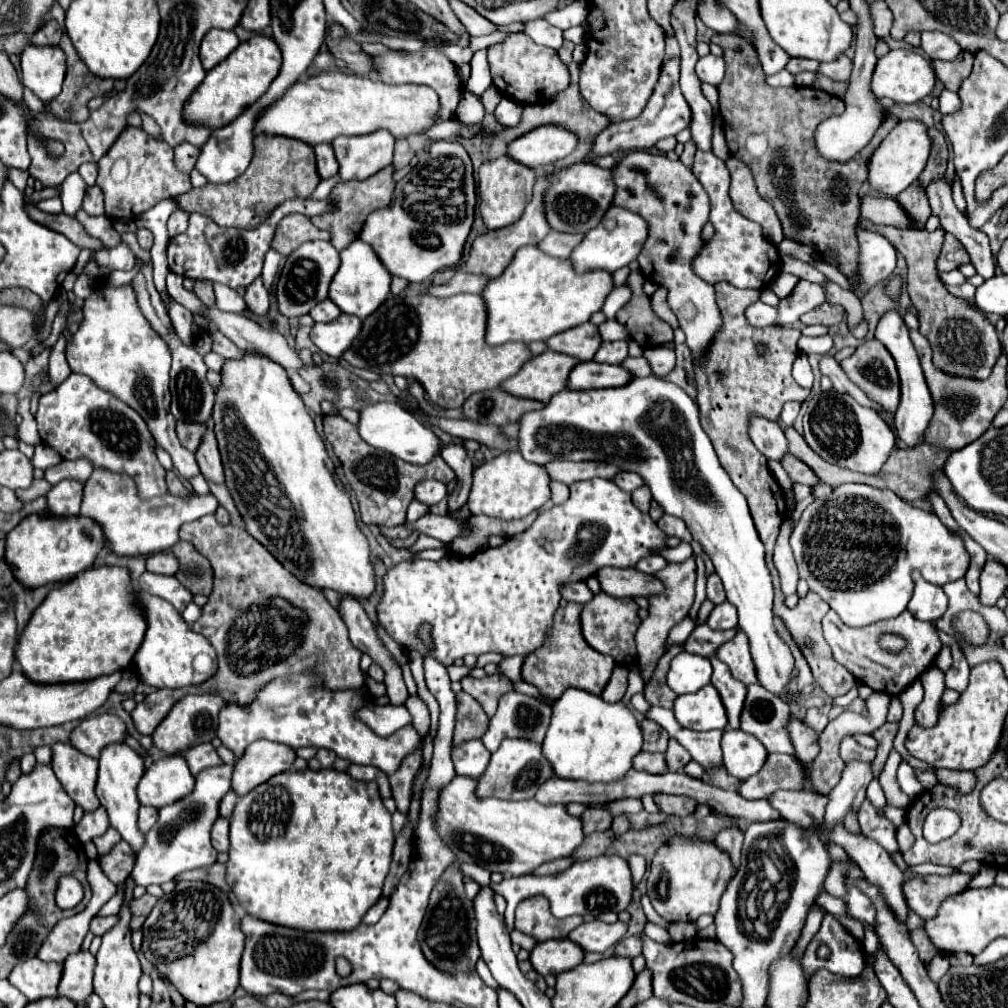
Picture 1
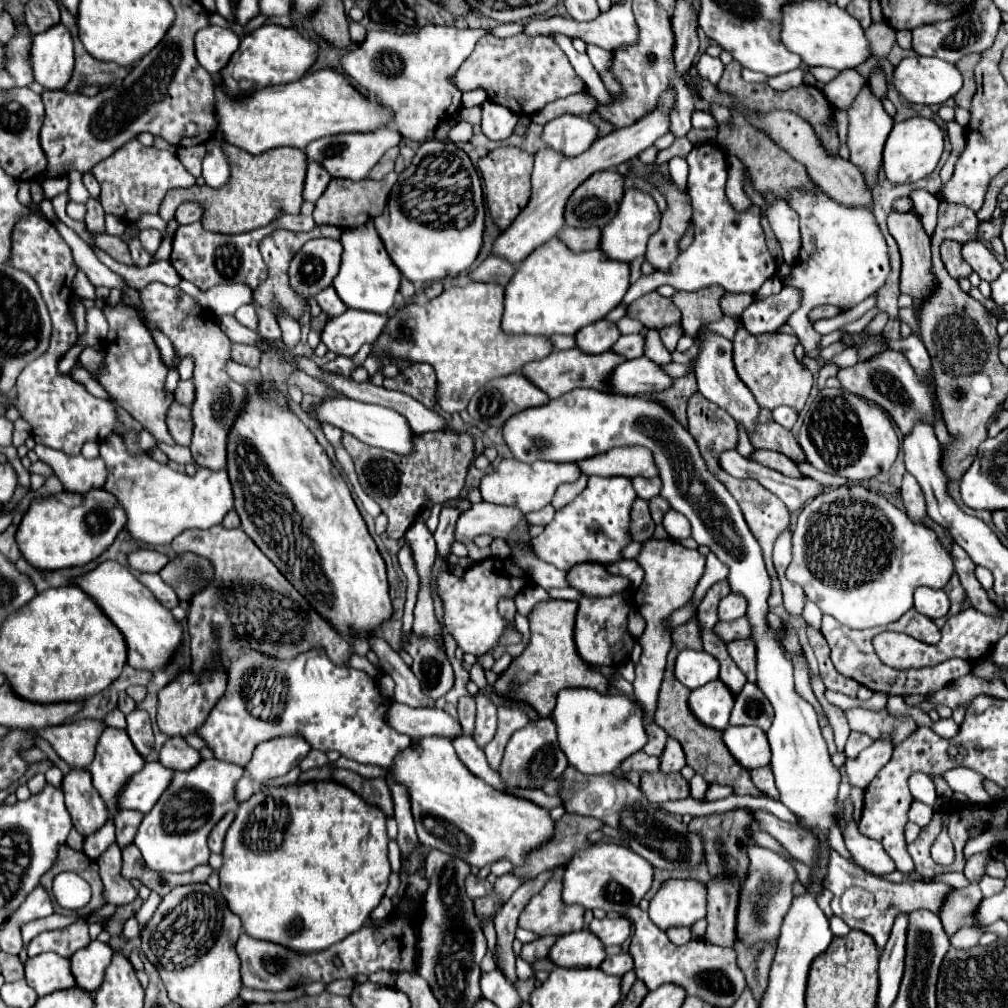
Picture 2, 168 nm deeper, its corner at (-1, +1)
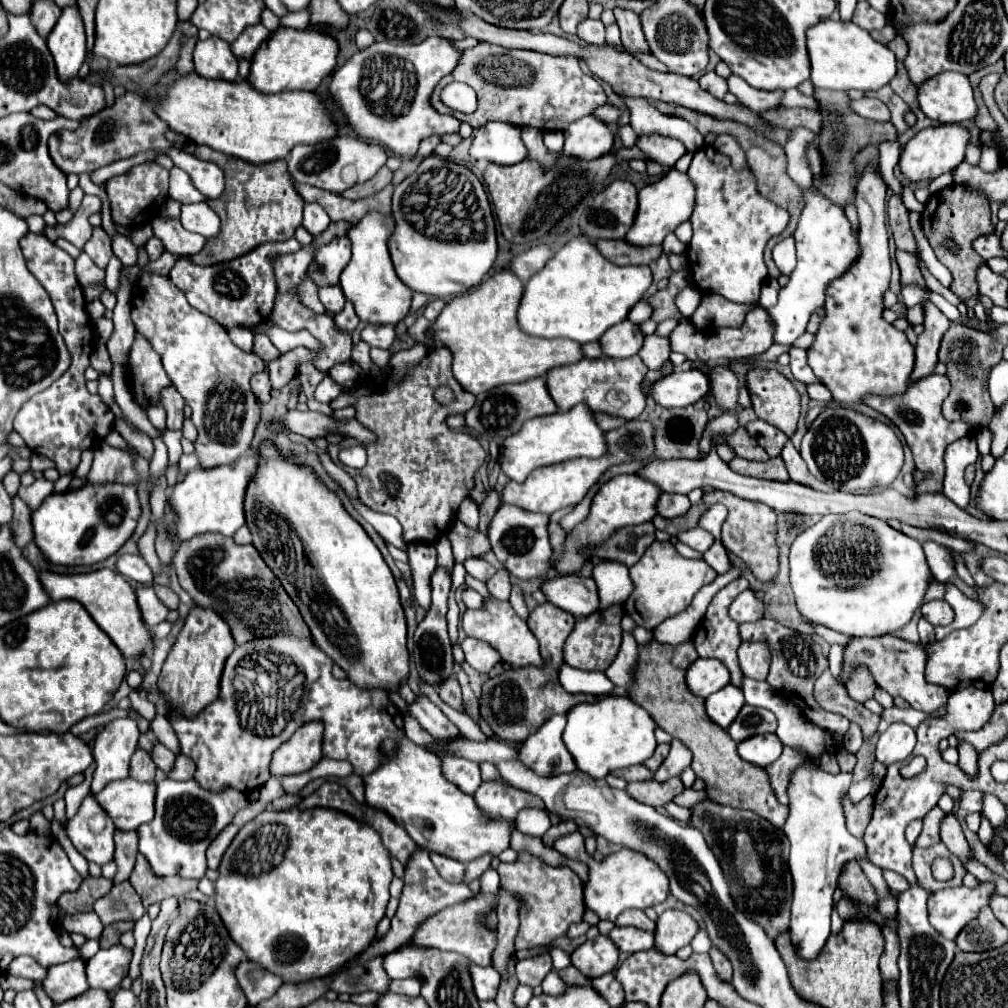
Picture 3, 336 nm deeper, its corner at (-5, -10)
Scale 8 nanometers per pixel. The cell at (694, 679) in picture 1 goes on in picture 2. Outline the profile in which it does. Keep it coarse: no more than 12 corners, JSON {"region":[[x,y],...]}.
{"region":[[681,651],[675,677],[689,689],[715,681],[719,663],[705,651]]}

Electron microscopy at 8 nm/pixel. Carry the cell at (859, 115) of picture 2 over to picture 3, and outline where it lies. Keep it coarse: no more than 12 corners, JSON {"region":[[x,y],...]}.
{"region":[[863,168],[857,264],[807,350],[833,400],[903,394],[915,364],[883,318],[887,184]]}

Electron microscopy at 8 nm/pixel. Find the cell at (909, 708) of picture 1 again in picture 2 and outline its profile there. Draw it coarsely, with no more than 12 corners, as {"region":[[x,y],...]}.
{"region":[[965,767],[943,775],[953,791],[973,803],[989,803],[983,775]]}

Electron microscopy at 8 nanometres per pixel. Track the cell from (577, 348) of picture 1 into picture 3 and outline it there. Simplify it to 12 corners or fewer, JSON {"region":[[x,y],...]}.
{"region":[[629,320],[601,336],[609,358],[627,358],[641,350],[643,332]]}

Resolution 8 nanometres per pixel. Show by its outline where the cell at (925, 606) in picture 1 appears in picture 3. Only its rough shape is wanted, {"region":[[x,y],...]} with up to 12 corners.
{"region":[[945,600],[921,606],[933,626],[947,626],[955,618]]}

